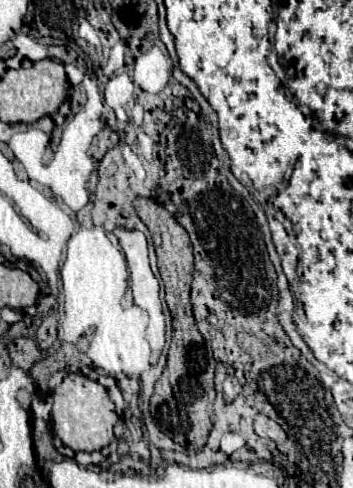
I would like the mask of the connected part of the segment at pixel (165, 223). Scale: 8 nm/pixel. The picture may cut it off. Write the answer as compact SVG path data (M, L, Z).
M135 198L133 206L153 236L157 266L165 270L193 270L193 248L187 232L183 232L183 226L177 224L177 220L161 204L149 198Z

